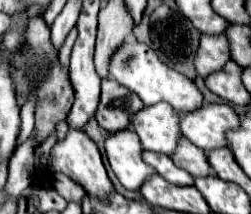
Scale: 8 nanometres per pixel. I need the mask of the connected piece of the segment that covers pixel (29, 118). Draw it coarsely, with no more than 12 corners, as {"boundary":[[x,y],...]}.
{"boundary":[[26,102],[20,110],[22,130],[18,146],[34,130],[34,104]]}

